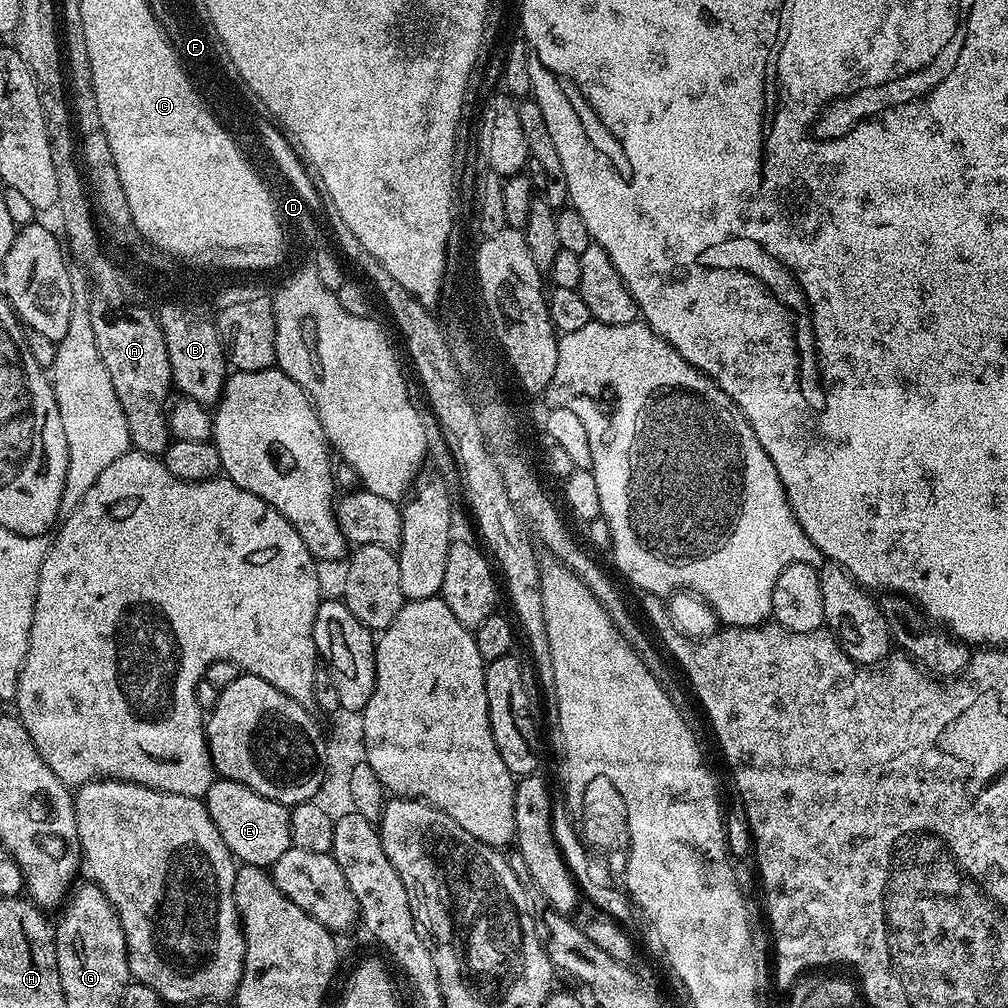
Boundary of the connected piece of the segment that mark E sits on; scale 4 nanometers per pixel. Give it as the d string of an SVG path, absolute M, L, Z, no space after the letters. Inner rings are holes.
M216 778L202 799L208 807L208 813L218 834L222 834L222 842L226 842L226 846L240 864L268 870L274 862L278 862L278 858L282 858L282 854L286 854L288 848L292 847L289 809L276 800L250 790L250 786L242 782Z

